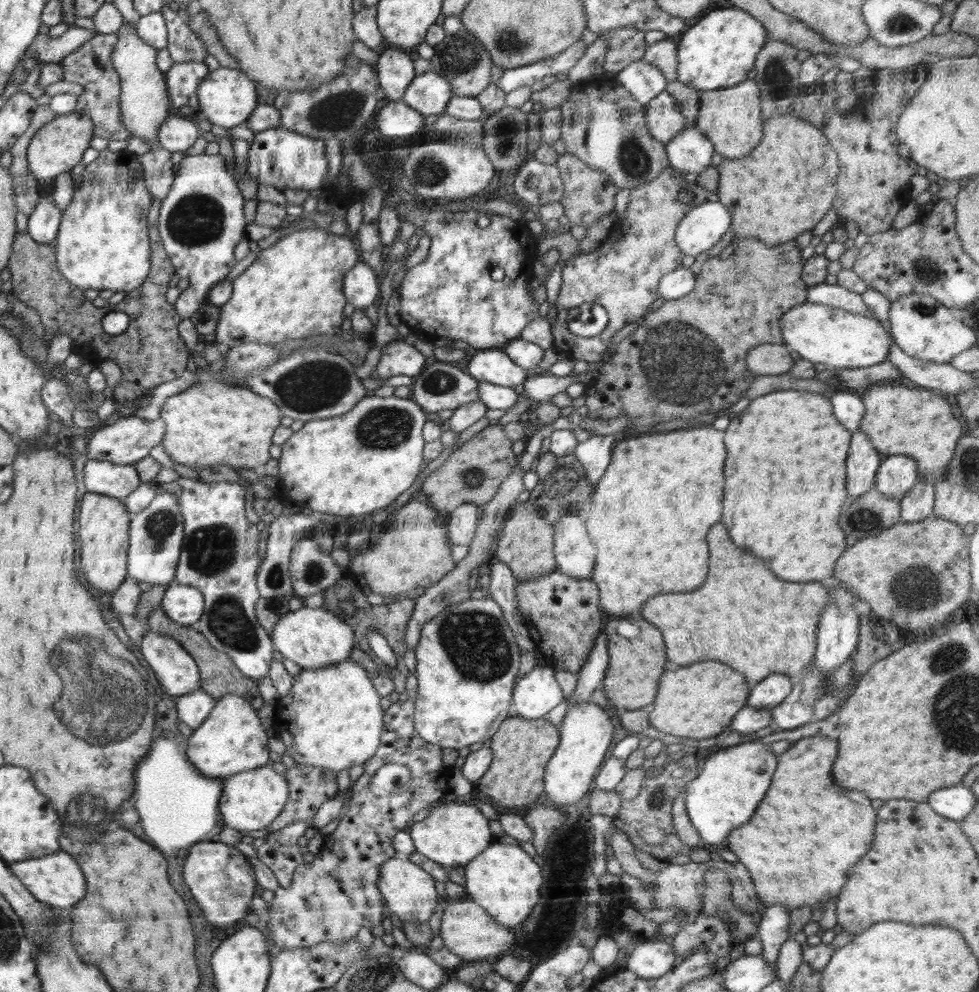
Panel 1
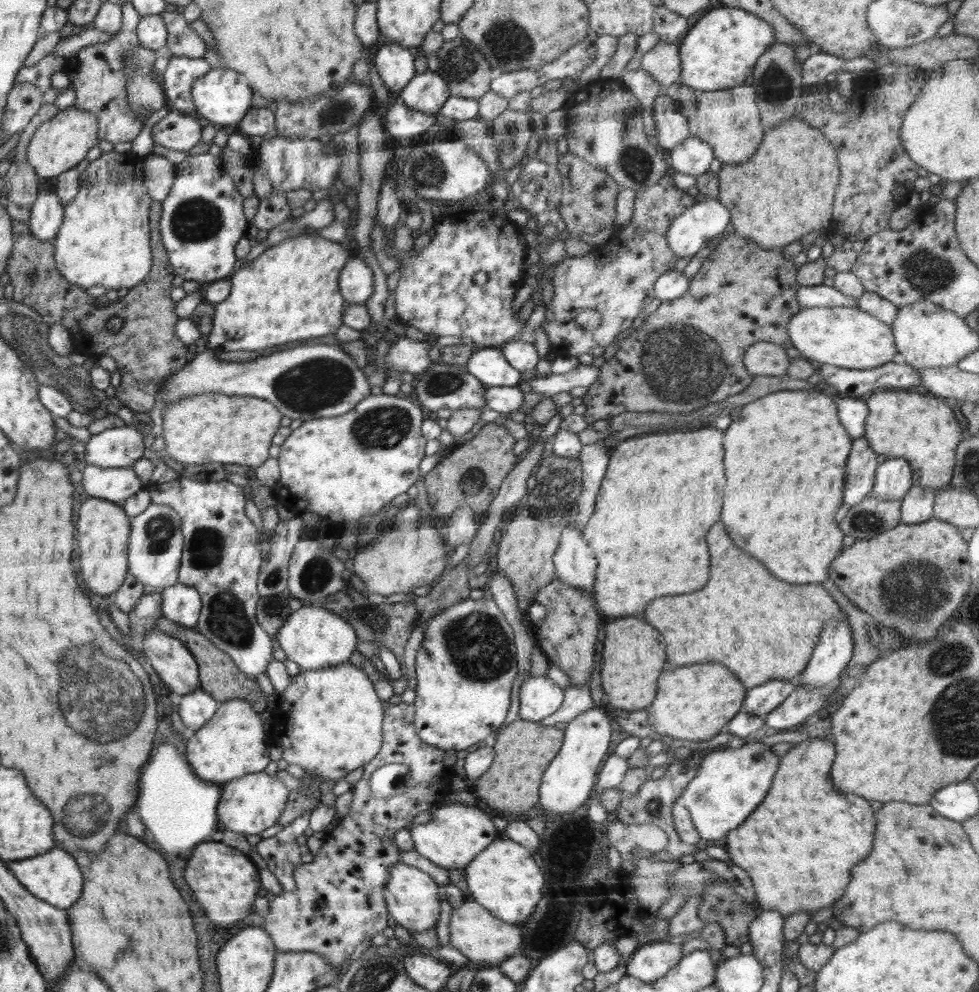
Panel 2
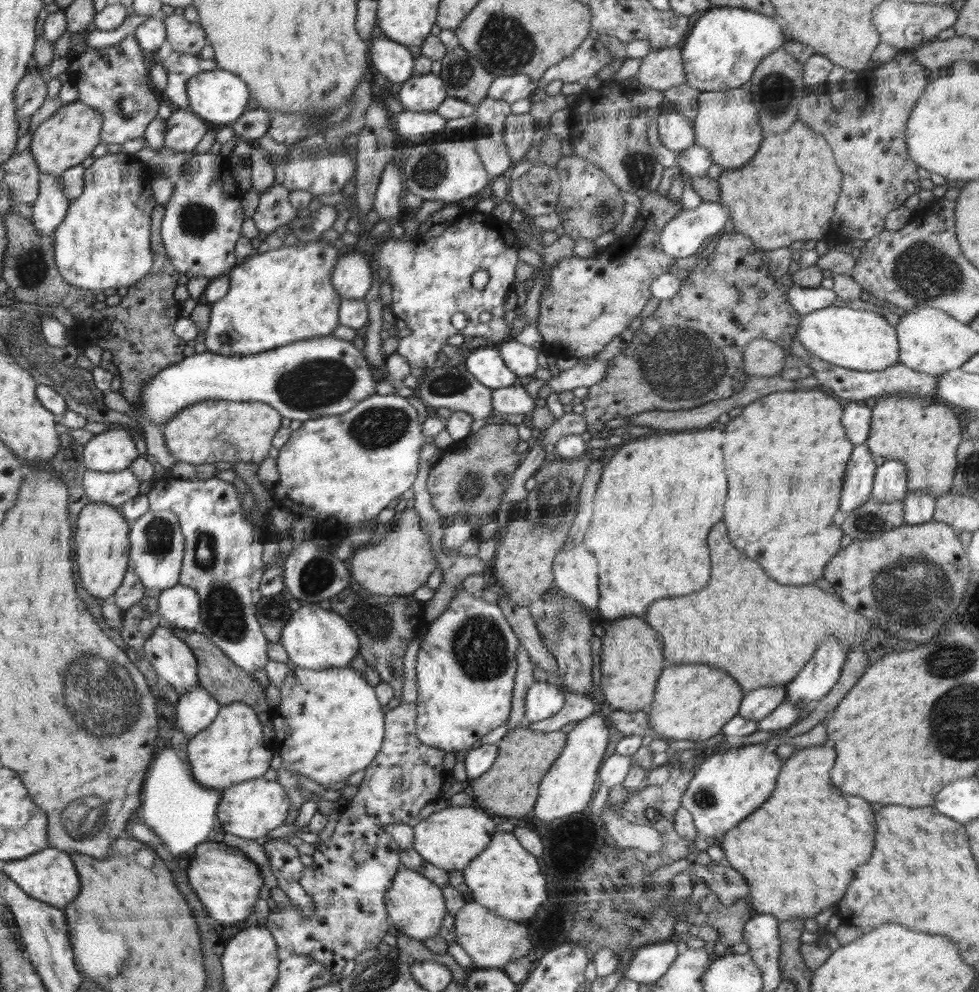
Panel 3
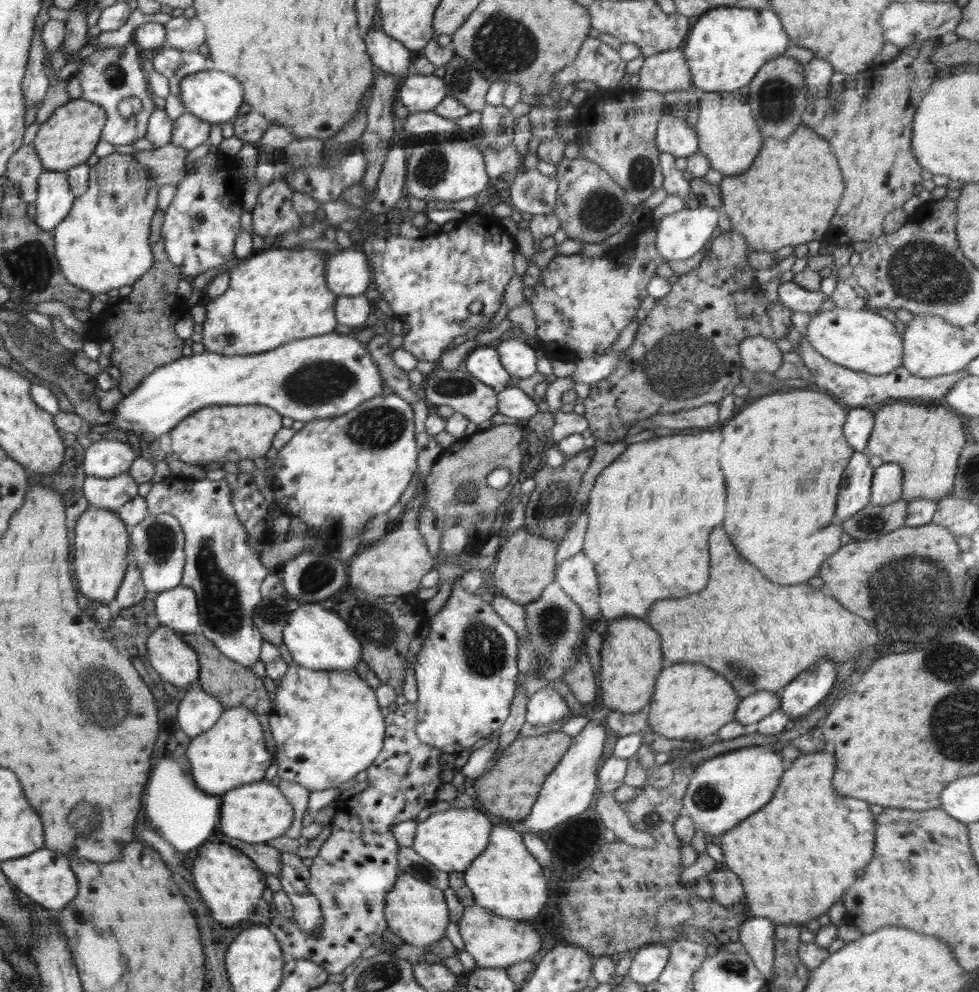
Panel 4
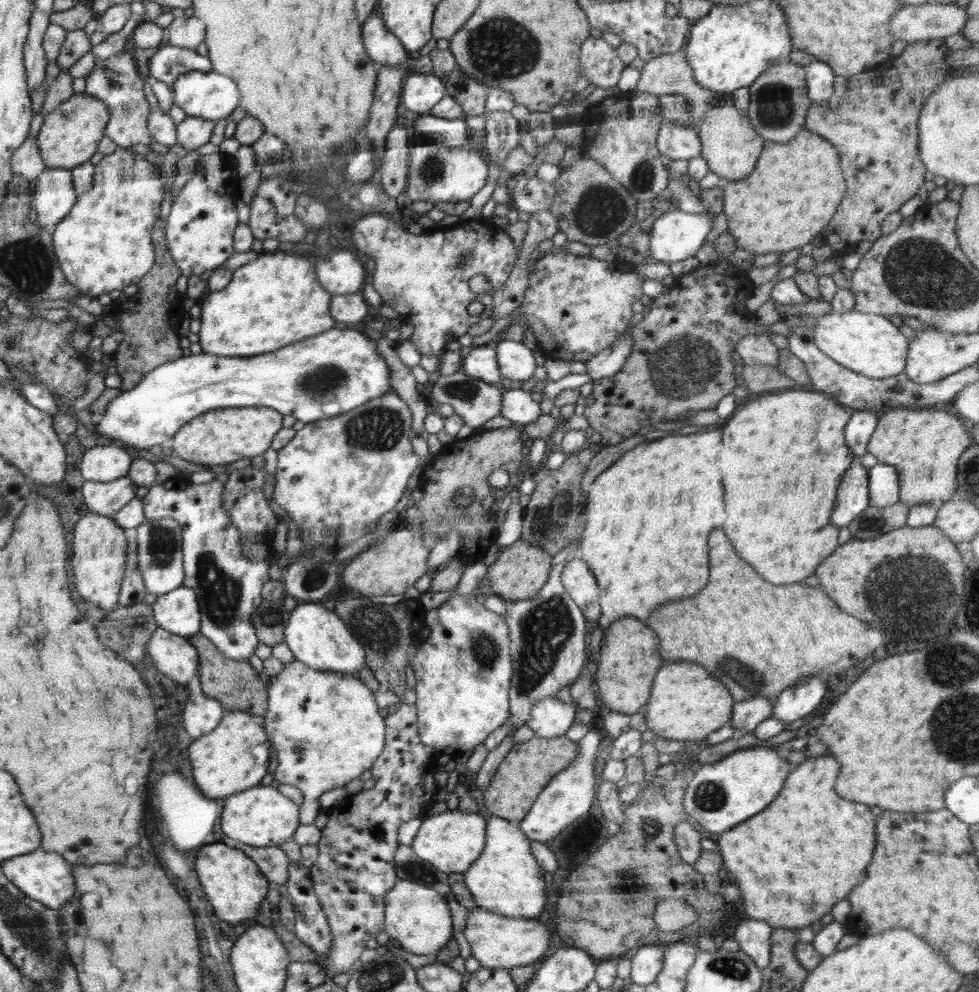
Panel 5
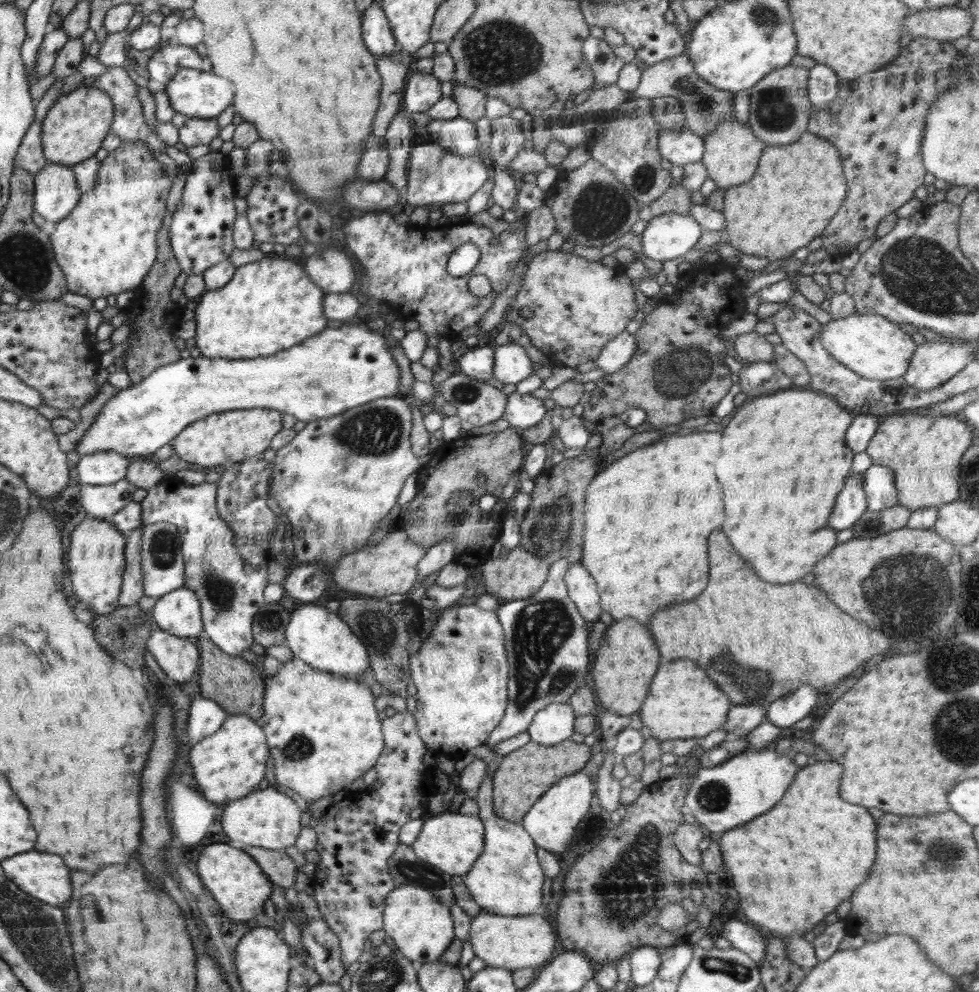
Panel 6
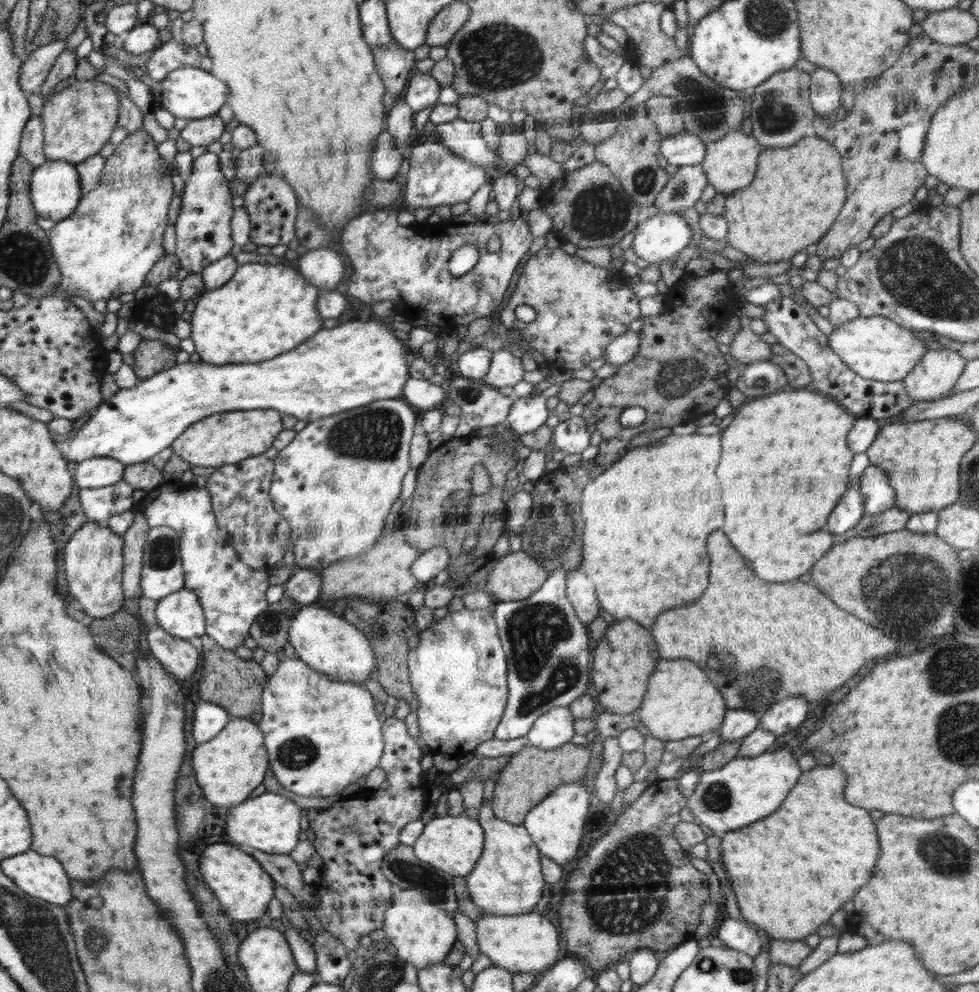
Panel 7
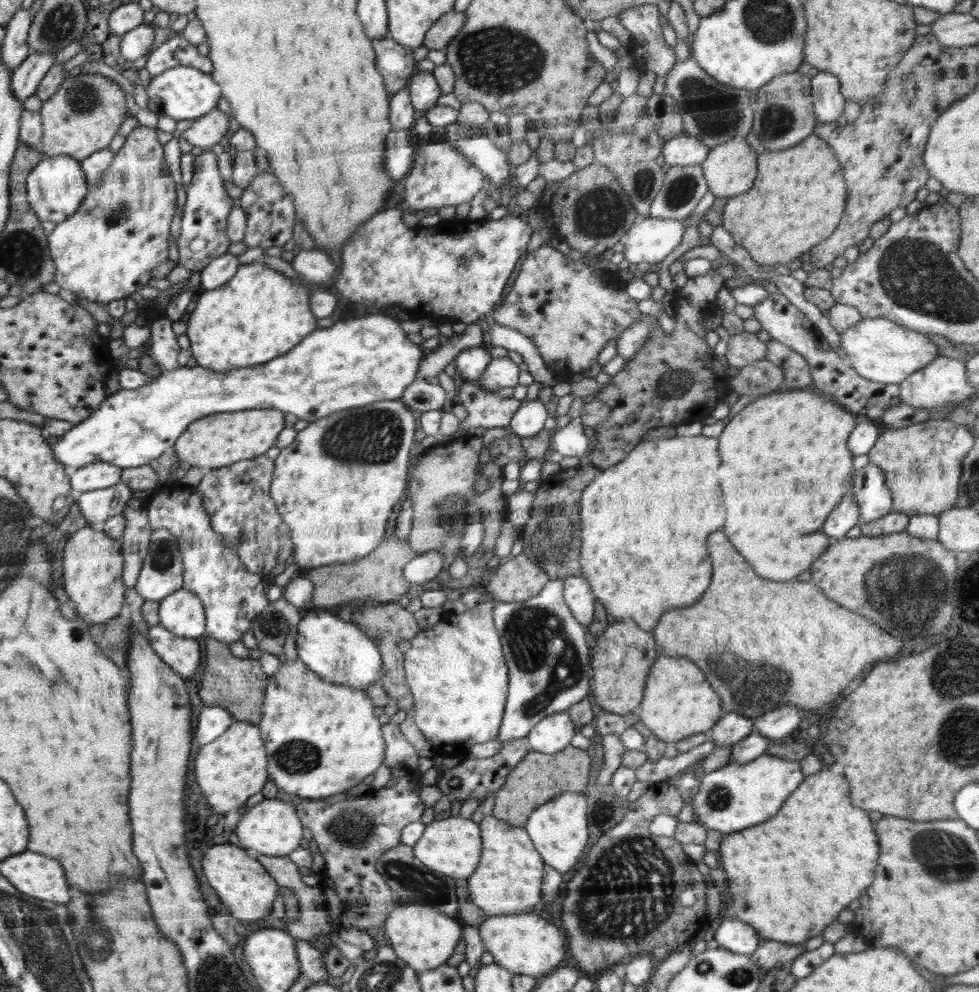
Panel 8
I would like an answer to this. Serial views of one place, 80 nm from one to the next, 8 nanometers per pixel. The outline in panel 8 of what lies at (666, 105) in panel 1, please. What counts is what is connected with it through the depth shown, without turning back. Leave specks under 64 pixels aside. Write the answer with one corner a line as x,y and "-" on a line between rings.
686,134
672,137
662,146
666,164
670,166
700,165
706,160
711,148
698,138

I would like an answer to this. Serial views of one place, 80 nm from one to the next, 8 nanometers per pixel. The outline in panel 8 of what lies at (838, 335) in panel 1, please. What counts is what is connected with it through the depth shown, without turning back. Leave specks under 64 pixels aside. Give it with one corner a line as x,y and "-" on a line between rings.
886,318
863,319
840,334
845,361
862,377
883,385
900,385
911,374
940,356
938,347
924,333
906,329

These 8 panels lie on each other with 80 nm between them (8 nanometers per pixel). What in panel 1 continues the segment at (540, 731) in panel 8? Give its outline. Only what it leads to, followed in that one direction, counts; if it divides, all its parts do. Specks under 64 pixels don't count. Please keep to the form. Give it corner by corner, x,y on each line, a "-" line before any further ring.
547,665
535,666
515,686
511,708
522,718
548,716
548,712
563,701
563,692
555,679
555,670

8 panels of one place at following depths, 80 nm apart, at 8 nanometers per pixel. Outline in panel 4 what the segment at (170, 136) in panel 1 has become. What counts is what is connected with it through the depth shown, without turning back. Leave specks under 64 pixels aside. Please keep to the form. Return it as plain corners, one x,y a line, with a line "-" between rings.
185,112
177,120
173,121
171,143
189,151
194,150
196,146
208,142
210,126
210,122
200,120
194,114

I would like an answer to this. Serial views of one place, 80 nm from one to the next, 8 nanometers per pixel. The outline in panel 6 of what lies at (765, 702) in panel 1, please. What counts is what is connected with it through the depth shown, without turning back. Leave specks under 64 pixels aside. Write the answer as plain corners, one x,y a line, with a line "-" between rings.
748,704
748,706
736,706
728,712
727,719
722,724
723,728
731,738
742,738
752,732
762,721
768,707
761,704

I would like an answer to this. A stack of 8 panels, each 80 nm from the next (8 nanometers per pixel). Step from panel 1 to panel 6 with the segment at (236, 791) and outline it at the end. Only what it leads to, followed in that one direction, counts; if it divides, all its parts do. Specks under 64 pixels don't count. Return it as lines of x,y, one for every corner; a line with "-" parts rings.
274,787
252,791
245,798
227,803
222,818
224,832
232,841
244,842
250,846
259,846
270,850
285,850
294,846
300,832
300,810
298,804
288,793
278,792

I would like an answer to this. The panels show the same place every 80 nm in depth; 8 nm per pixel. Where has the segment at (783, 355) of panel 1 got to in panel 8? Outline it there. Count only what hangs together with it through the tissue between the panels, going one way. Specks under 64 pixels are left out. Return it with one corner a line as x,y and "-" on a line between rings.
743,331
728,340
728,350
724,354
726,362
732,368
744,368
753,362
766,359
768,350
765,342
757,338
757,334

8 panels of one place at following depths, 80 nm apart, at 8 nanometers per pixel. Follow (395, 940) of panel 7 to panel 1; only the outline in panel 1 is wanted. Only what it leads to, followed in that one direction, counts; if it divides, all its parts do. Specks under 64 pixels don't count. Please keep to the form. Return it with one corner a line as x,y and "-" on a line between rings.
390,858
380,867
378,888
386,900
386,906
394,912
402,922
412,924
428,923
438,904
439,895
434,886
435,880
420,866
408,861

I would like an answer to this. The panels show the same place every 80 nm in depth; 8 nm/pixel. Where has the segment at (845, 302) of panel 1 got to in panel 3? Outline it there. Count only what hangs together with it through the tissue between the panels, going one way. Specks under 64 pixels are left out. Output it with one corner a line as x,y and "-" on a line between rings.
794,284
791,289
786,291
786,294
788,302
801,315
810,314
810,312
830,306
837,299
833,290
826,290
820,286
804,288

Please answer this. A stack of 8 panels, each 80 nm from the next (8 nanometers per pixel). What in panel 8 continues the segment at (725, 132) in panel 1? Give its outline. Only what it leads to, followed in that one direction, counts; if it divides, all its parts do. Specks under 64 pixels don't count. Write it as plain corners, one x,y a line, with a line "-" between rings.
740,137
711,148
700,164
711,194
728,198
750,190
757,175
757,156

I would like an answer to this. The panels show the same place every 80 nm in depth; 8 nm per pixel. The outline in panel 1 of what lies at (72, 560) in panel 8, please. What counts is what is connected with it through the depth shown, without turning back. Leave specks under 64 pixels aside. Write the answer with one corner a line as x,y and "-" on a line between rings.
87,492
80,505
80,530
78,542
80,548
80,564
84,576
88,576
88,584
103,592
113,592
125,582
127,577
128,528
130,516
125,503
116,497

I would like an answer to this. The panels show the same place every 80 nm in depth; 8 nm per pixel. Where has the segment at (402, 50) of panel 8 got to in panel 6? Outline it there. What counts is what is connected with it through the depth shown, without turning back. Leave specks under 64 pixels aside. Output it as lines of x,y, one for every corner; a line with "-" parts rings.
406,52
375,57
377,71
381,76
380,102
372,121
372,134
383,137
390,122
402,108
405,93
406,72
410,68
412,55

